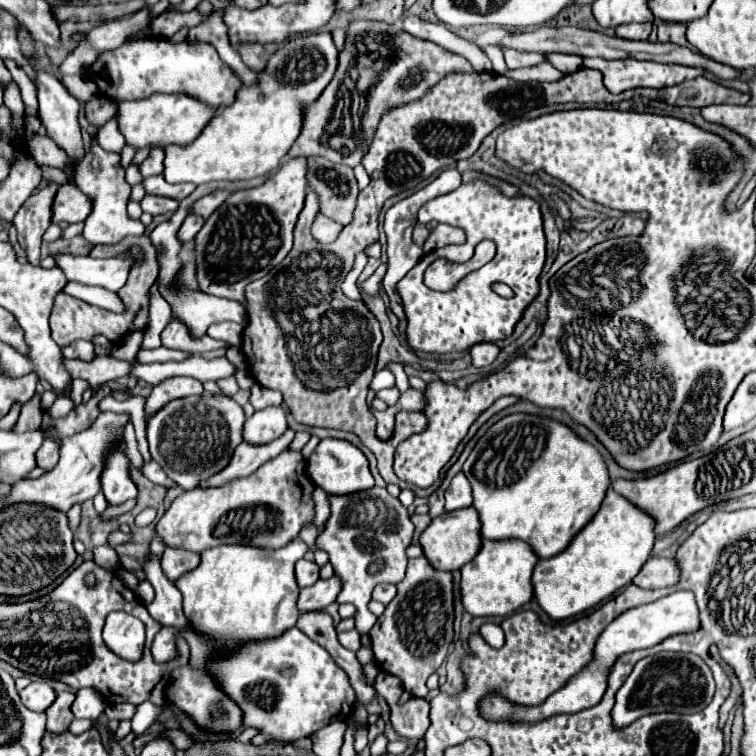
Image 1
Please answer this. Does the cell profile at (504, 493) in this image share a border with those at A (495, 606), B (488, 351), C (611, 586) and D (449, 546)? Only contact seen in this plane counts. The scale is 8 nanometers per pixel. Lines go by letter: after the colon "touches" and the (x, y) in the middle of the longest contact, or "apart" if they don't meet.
A: touches (515, 539)
B: apart
C: touches (580, 529)
D: touches (478, 521)

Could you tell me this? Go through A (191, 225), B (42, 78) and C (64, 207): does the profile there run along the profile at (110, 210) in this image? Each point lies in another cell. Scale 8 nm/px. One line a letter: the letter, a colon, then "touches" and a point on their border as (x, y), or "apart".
A: apart
B: touches (77, 166)
C: touches (86, 198)

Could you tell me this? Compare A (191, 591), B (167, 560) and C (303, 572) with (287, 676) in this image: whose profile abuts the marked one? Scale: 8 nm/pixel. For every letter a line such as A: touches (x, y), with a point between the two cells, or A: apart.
A: touches (213, 638)
B: touches (164, 573)
C: apart

